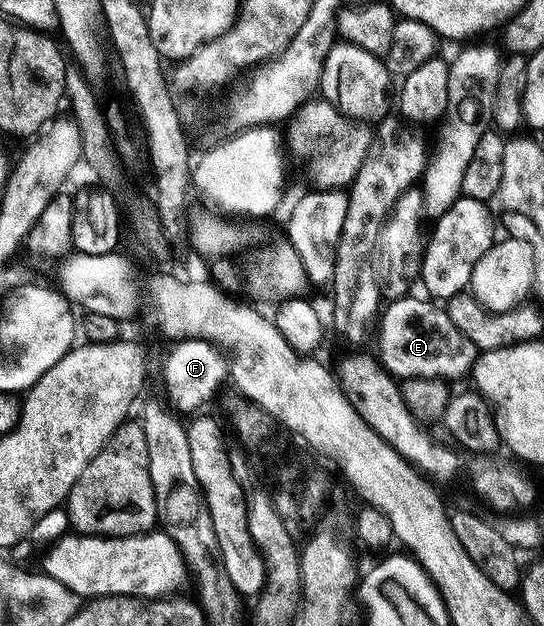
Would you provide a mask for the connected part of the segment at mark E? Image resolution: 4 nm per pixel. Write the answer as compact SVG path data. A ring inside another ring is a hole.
M400 296L384 305L379 316L381 333L377 336L377 359L390 376L401 380L410 380L412 376L440 378L446 382L461 380L464 376L466 379L472 373L479 349L471 338L463 338L440 303L421 296Z

